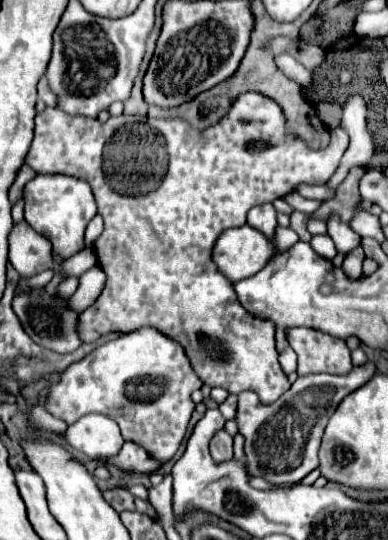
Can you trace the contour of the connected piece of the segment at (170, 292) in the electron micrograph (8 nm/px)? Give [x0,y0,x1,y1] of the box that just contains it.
[25,92,349,404]

